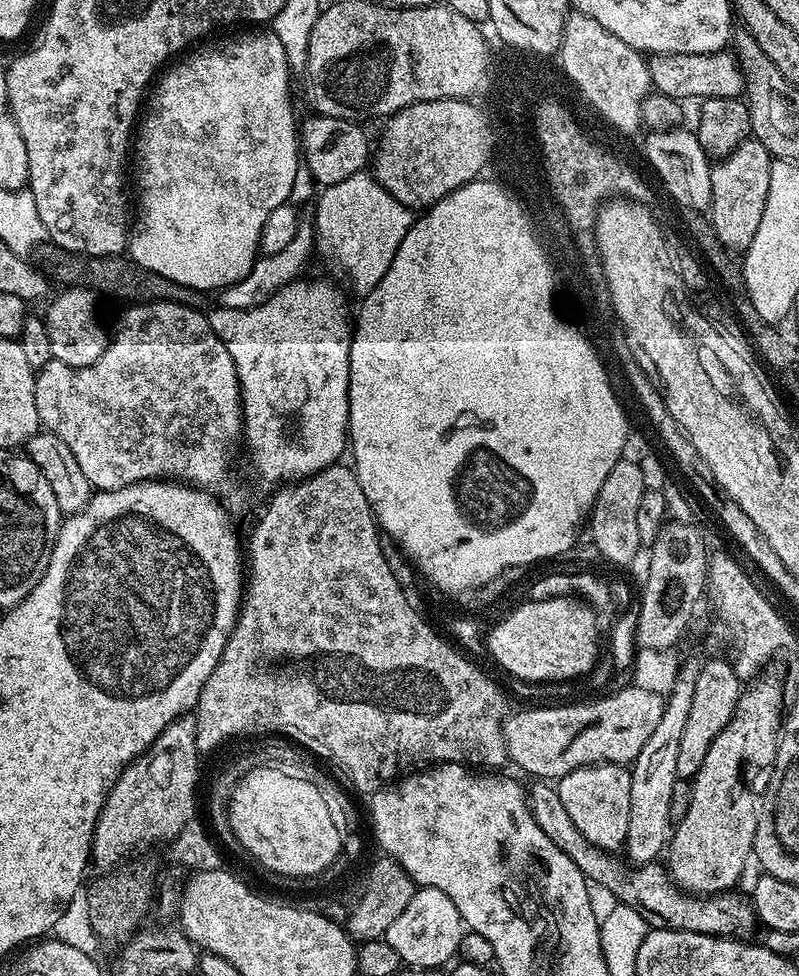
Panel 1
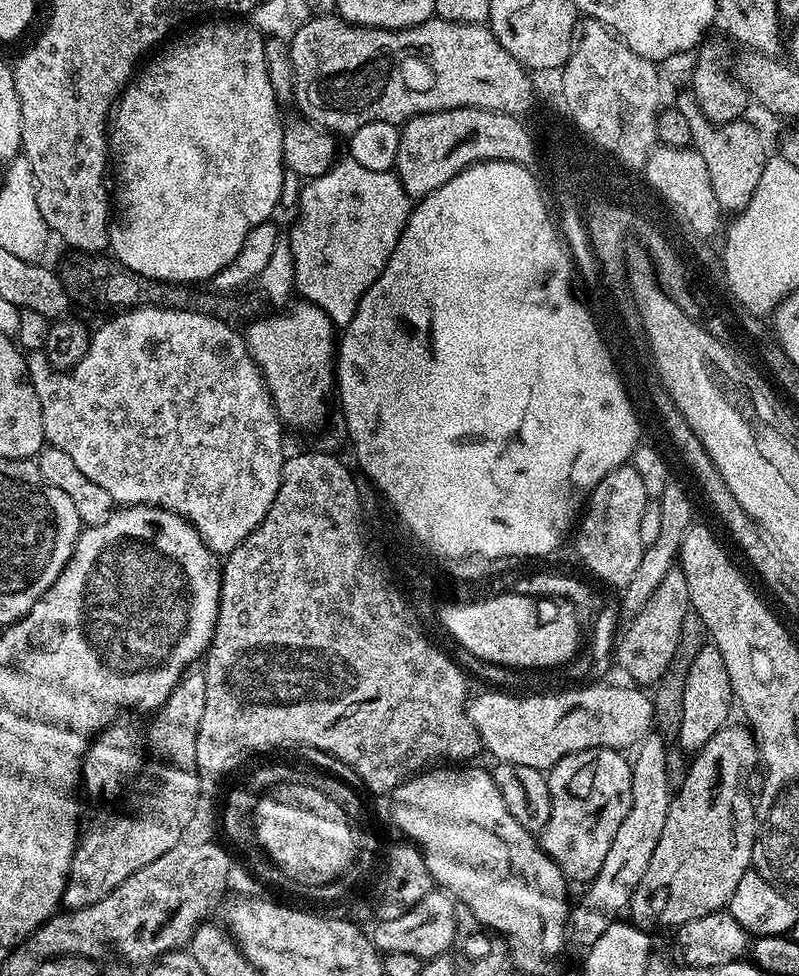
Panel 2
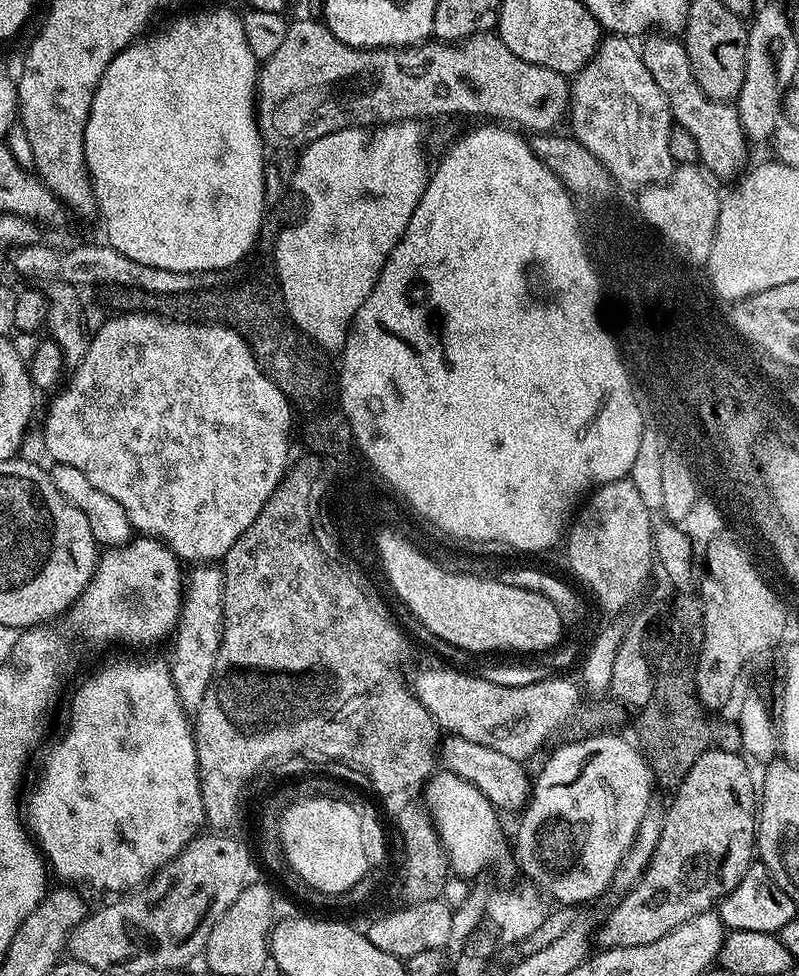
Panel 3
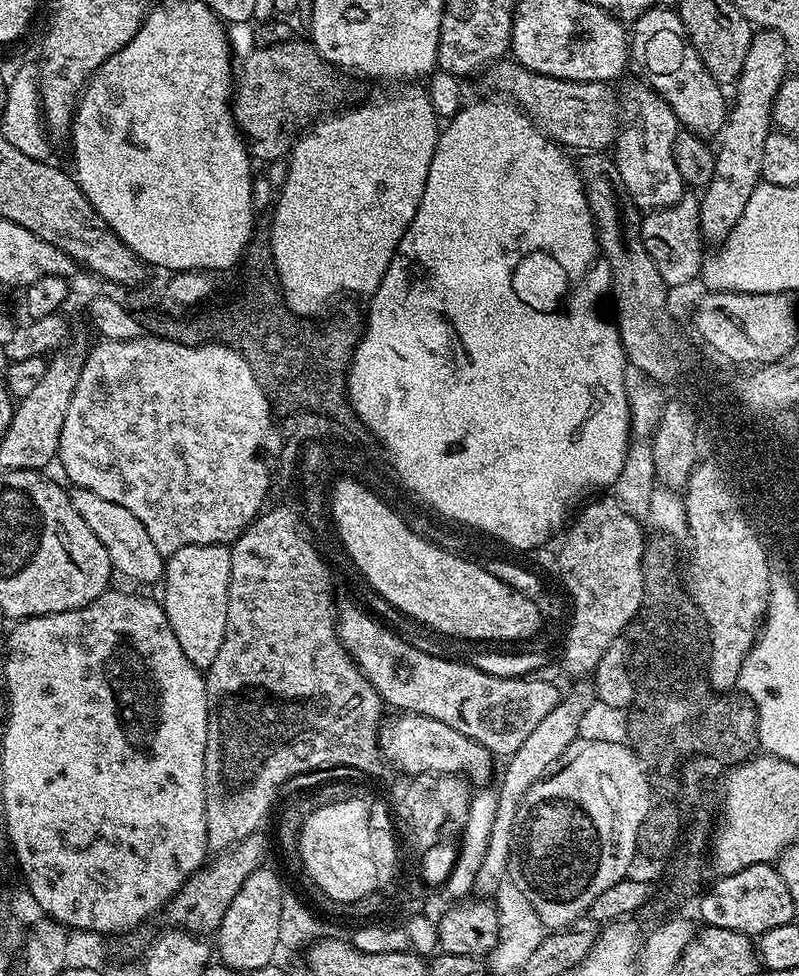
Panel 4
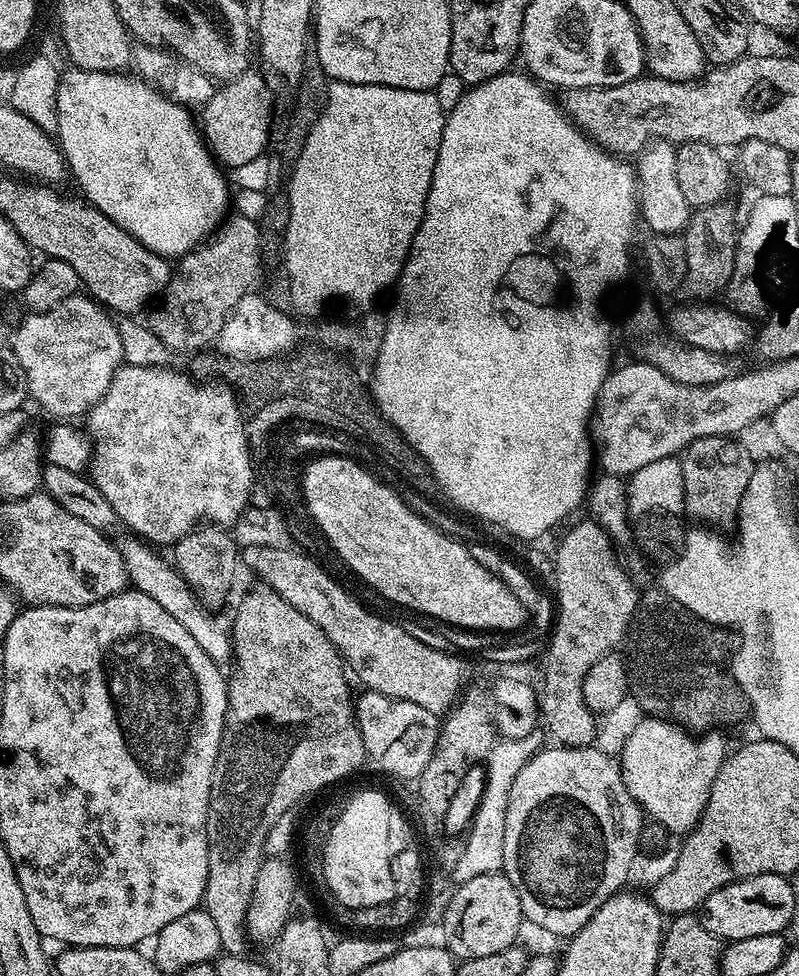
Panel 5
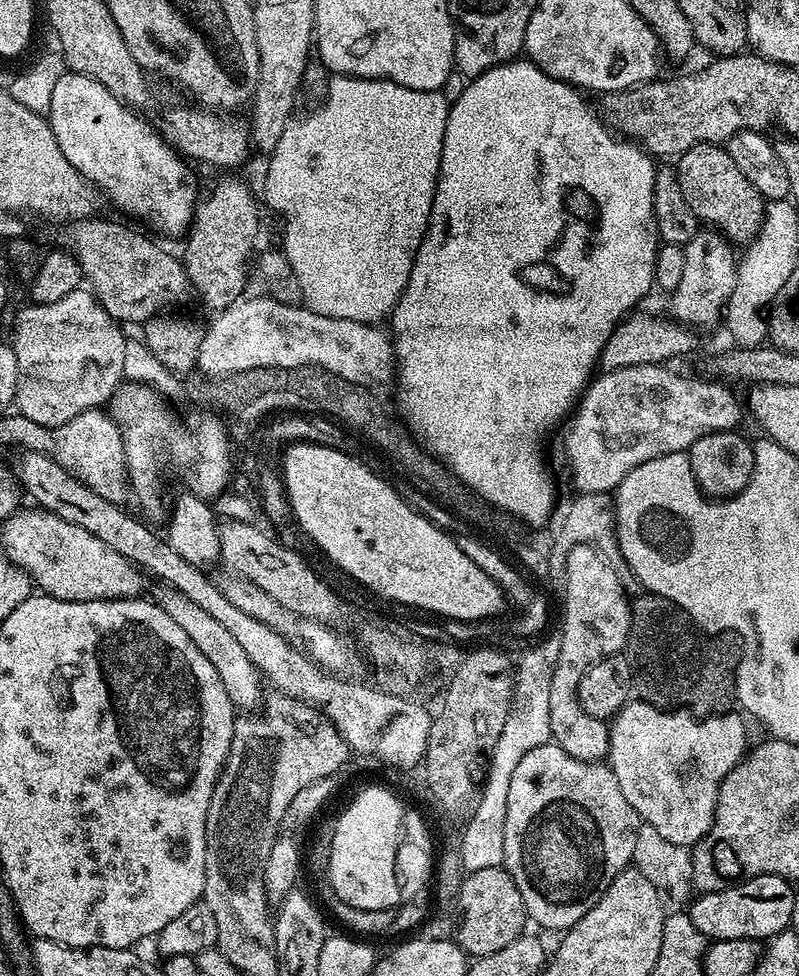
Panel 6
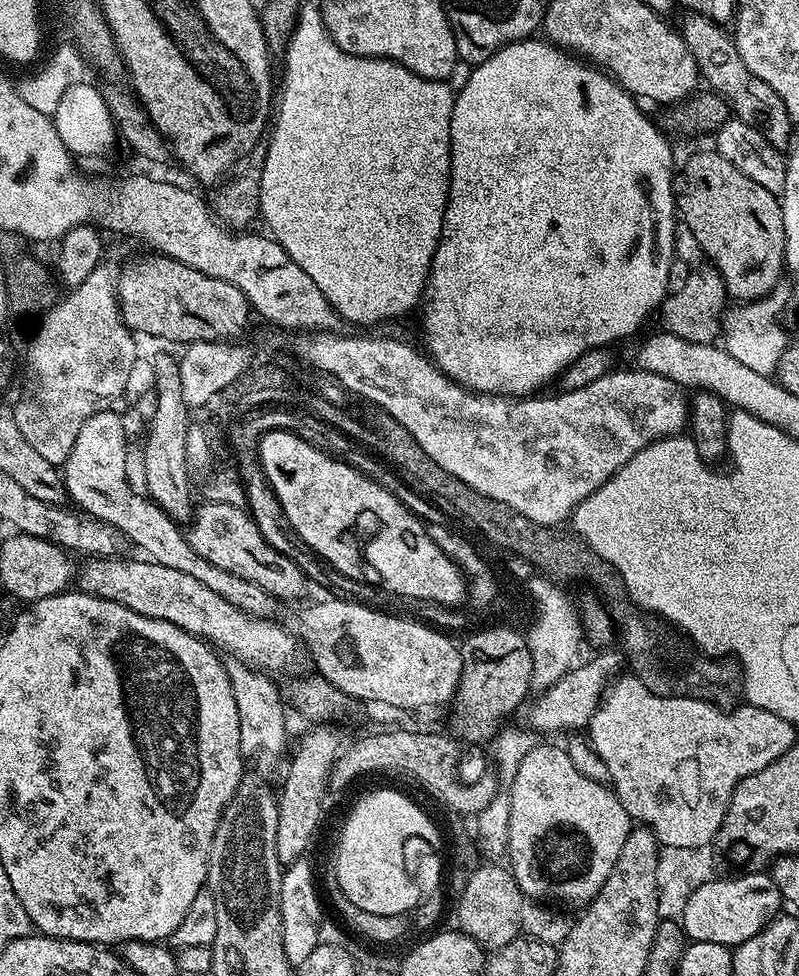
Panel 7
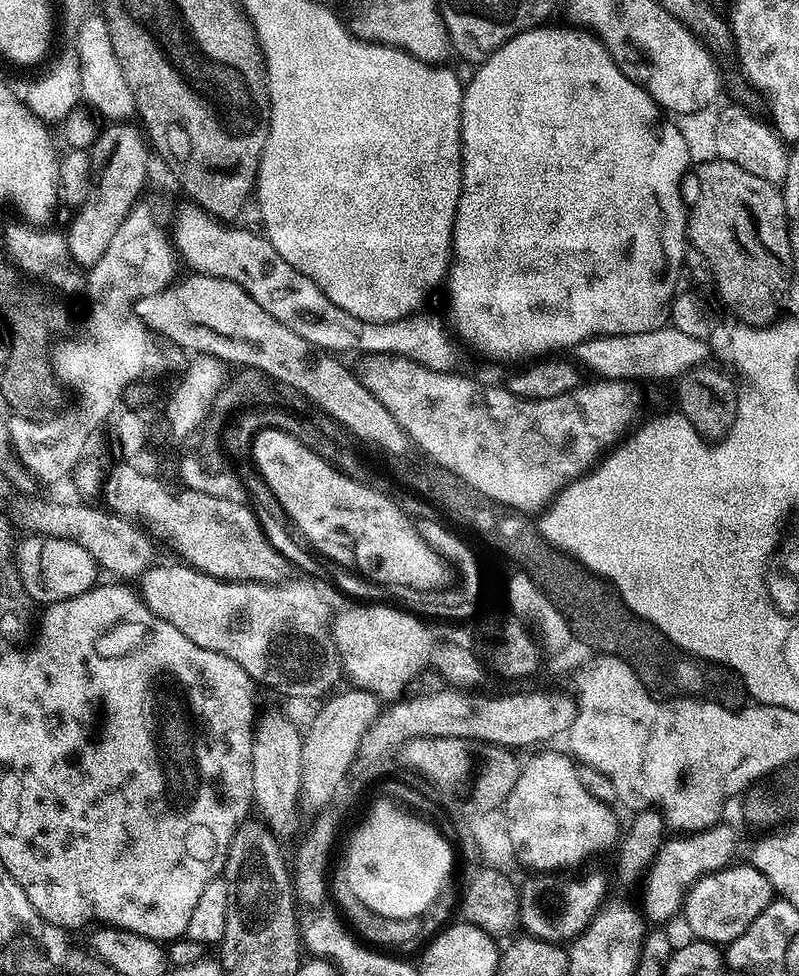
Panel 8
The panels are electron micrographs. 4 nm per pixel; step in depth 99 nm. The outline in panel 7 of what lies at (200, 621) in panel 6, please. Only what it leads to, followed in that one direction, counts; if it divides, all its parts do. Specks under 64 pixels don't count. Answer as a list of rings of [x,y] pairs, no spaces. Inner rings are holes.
[[[228,658],[224,660],[224,669],[230,678],[231,689],[234,690],[234,700],[238,702],[240,747],[248,754],[256,752],[257,762],[268,772],[279,762],[288,744],[288,720],[284,717],[285,697],[276,689],[277,681],[273,677],[253,668],[251,664]]]

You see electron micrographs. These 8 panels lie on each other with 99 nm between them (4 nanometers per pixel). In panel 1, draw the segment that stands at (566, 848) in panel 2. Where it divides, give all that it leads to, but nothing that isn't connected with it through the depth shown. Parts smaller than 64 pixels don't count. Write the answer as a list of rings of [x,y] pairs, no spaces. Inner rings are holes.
[[[587,764],[560,777],[562,806],[566,806],[566,814],[570,814],[570,822],[574,822],[582,838],[595,848],[610,853],[623,849],[626,826],[630,826],[631,781],[631,771],[622,764]]]

